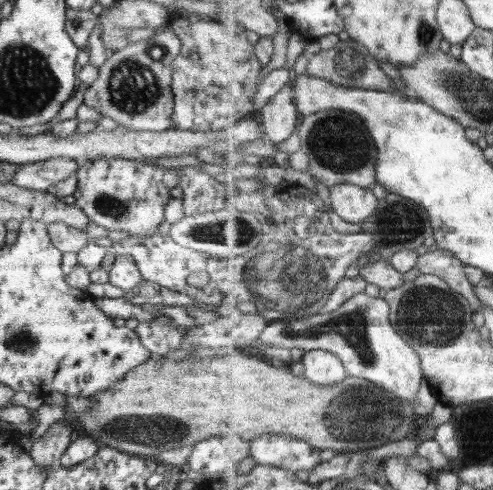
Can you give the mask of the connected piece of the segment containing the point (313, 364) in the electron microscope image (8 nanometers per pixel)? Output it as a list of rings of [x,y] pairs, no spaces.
[[[324,349],[307,351],[302,362],[306,366],[305,375],[324,386],[344,382],[351,375],[344,360],[336,352]]]

